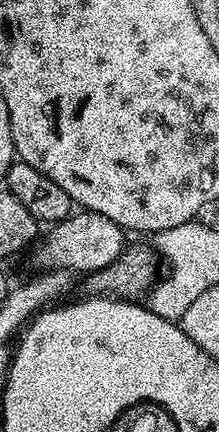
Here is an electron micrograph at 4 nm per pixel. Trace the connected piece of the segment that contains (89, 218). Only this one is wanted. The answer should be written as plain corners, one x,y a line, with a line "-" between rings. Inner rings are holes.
76,210
74,213
54,224
51,231
38,240
34,248
35,259
40,263
40,268
53,271
69,271
90,273
100,271
105,265
117,261
119,254
125,246
125,232
117,225
117,221
109,221
109,217
101,217
101,213
-
47,235
47,236
46,236
-
39,247
39,248
38,248

